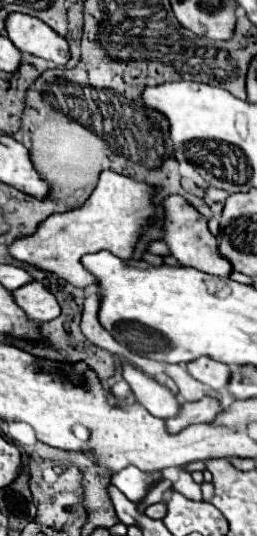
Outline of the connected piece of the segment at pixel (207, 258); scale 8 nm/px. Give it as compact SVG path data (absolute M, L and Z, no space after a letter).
M182 195L164 197L162 207L164 207L162 241L168 245L170 255L174 255L180 265L190 265L190 267L196 267L204 273L212 273L218 277L230 277L232 265L224 255L220 255L218 239L216 239L216 235L210 233L206 217L192 203L188 203Z

